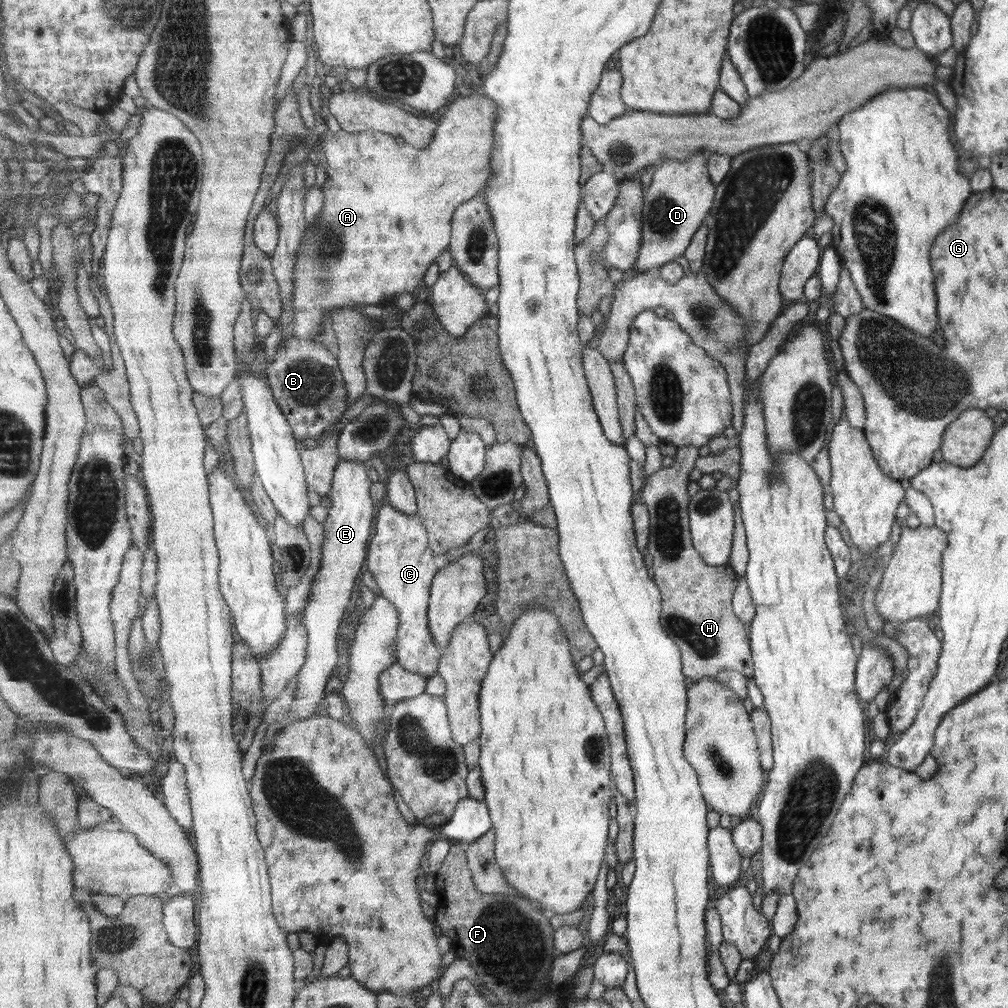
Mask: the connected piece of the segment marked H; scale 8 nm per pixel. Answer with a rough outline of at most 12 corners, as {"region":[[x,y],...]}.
{"region":[[681,446],[646,479],[652,574],[694,681],[751,678],[737,576],[692,541]]}

